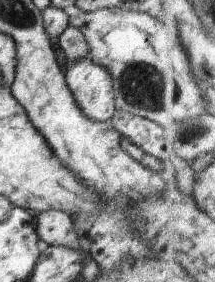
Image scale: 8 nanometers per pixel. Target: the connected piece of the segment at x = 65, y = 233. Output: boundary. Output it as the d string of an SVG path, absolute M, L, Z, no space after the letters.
M51 209L35 214L35 227L43 243L49 246L80 247L73 219L61 210Z

